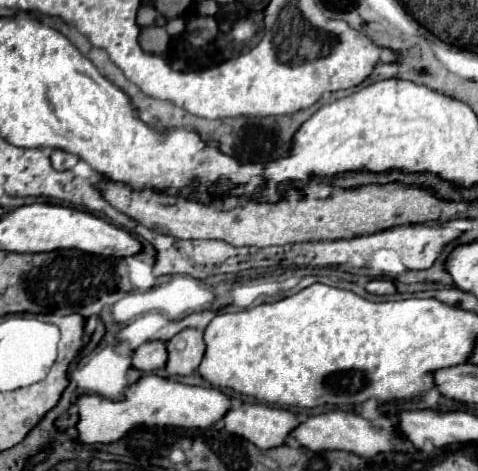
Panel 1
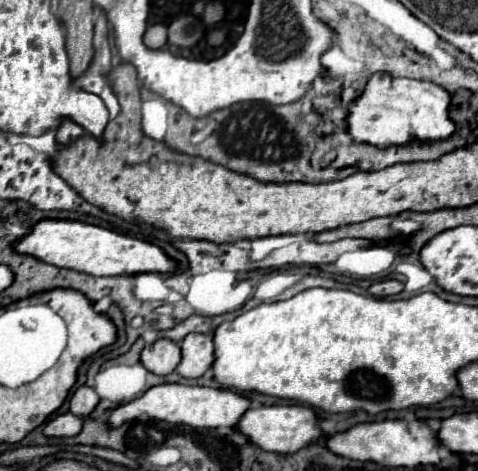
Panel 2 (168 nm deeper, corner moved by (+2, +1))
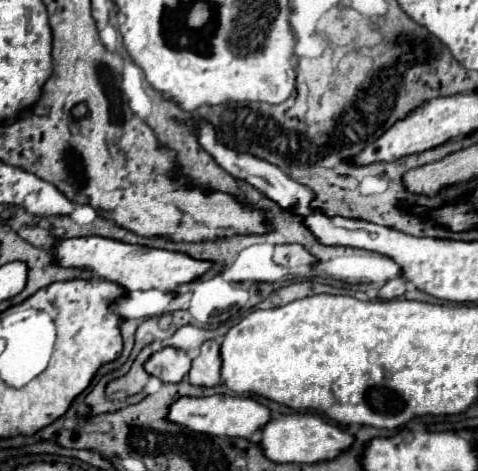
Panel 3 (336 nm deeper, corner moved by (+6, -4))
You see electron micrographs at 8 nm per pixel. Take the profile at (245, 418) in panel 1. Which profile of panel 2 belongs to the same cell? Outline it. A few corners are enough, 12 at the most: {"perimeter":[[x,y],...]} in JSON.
{"perimeter":[[306,405],[248,409],[238,427],[254,445],[294,453],[322,435]]}

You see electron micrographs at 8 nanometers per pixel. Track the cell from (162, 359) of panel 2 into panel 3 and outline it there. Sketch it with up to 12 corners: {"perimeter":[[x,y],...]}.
{"perimeter":[[166,346],[144,370],[162,382],[180,382],[190,370],[186,352]]}

